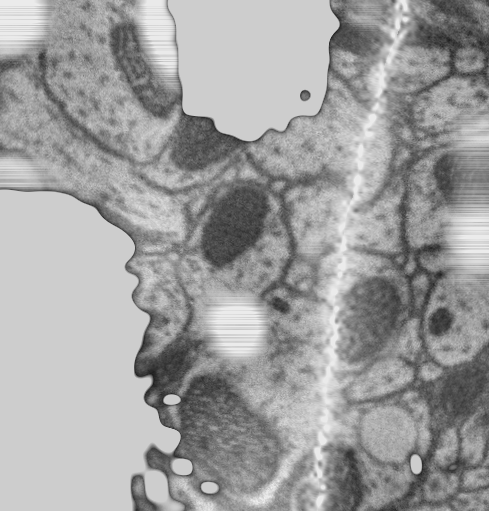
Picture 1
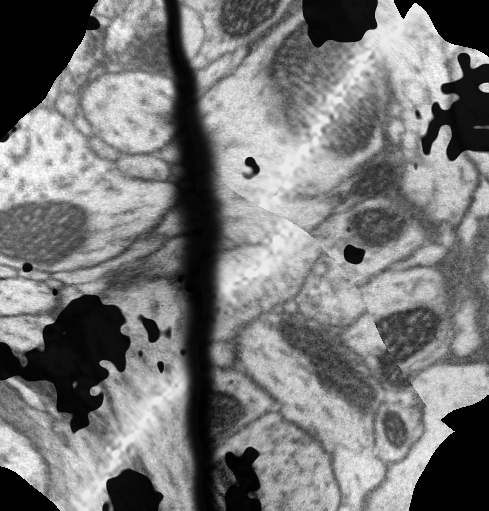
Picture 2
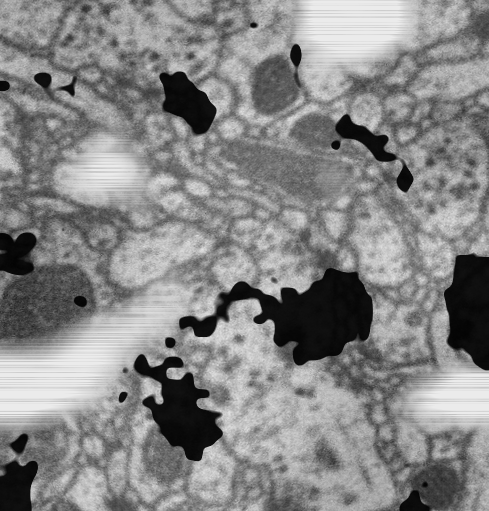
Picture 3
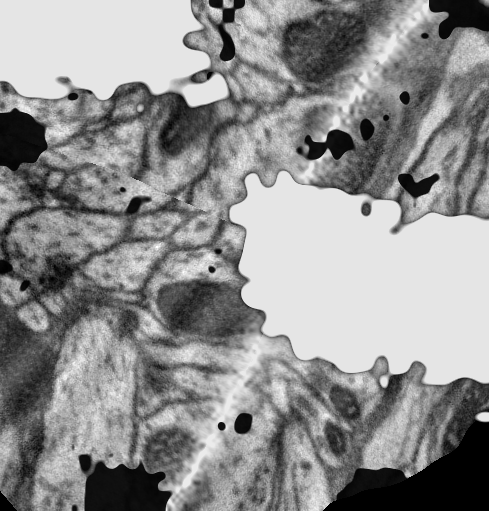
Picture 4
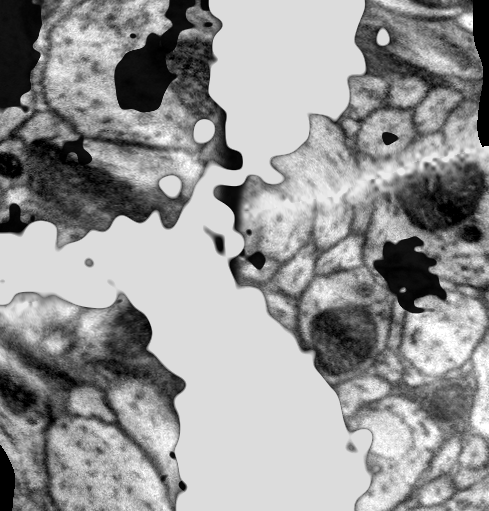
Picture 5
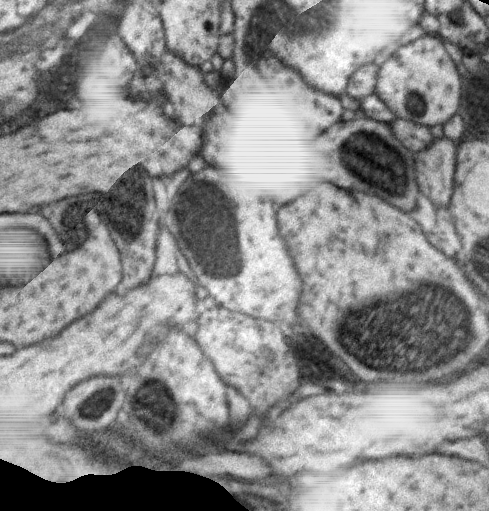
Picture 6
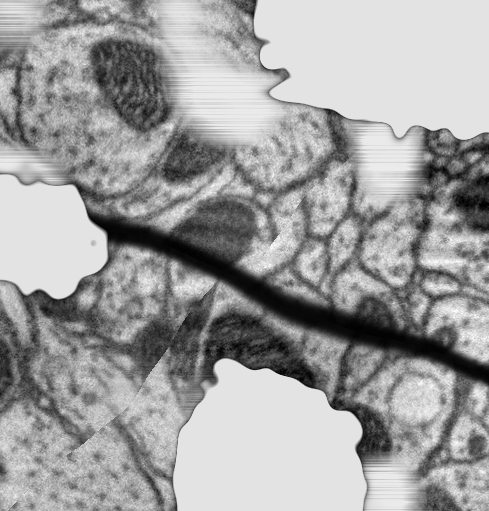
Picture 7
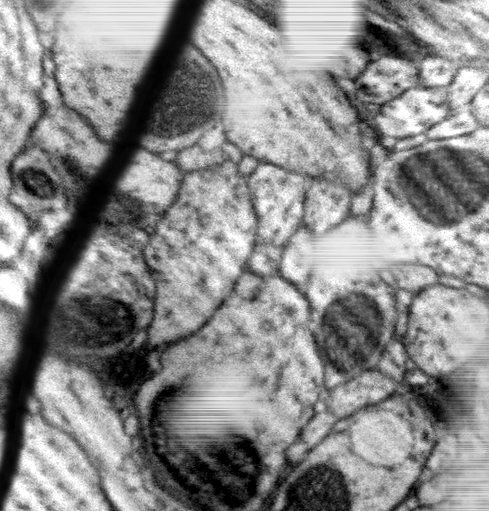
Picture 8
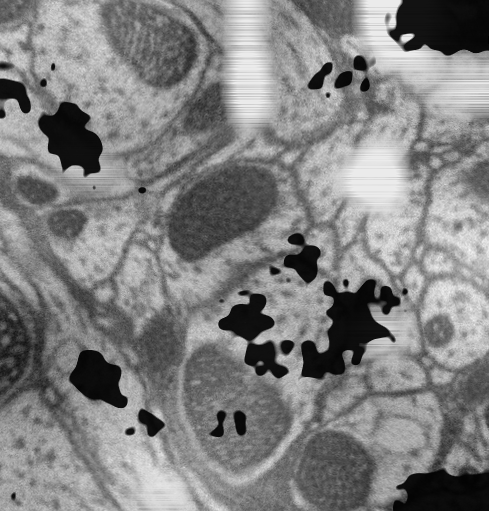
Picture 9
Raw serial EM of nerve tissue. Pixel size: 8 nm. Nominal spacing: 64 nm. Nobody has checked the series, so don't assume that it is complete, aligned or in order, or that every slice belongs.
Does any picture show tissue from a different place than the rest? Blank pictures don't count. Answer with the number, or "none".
3

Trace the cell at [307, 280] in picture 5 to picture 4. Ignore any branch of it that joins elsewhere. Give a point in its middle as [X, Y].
[159, 223]

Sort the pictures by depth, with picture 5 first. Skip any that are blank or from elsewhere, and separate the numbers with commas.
5, 8, 2, 1, 6, 7, 9, 4

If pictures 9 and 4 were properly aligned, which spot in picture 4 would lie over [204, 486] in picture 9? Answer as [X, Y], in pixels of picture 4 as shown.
[431, 113]

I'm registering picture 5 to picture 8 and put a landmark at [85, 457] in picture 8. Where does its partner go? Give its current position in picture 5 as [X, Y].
[154, 465]

